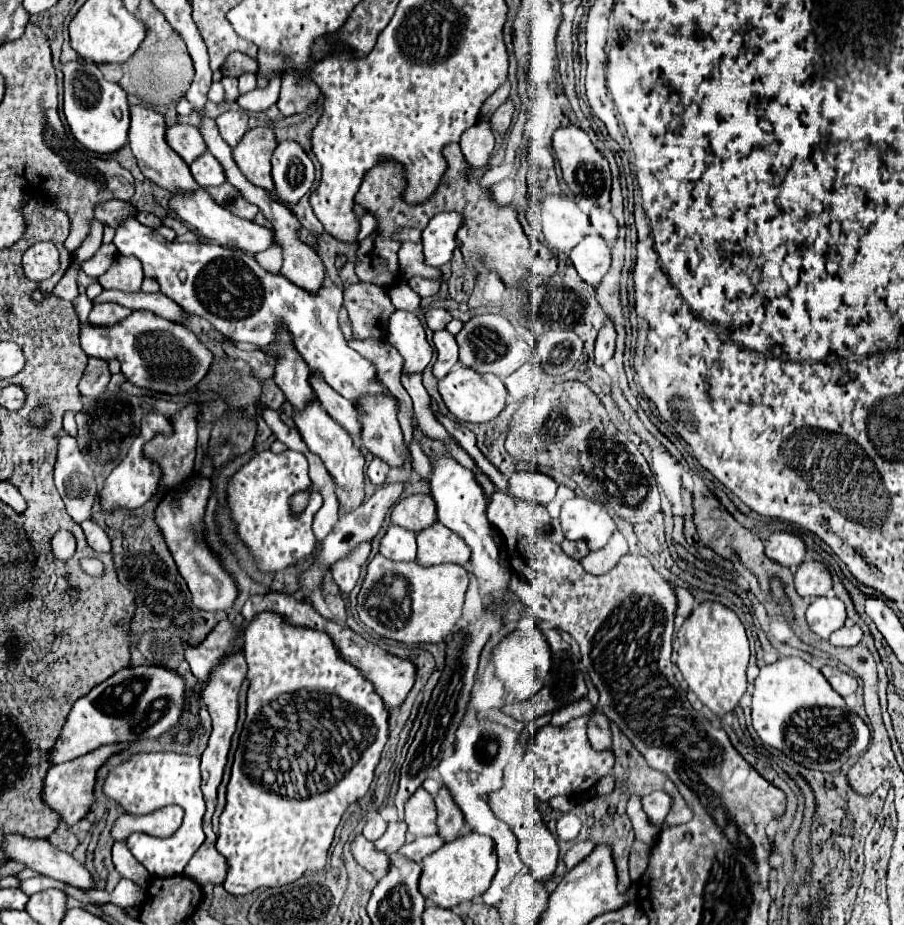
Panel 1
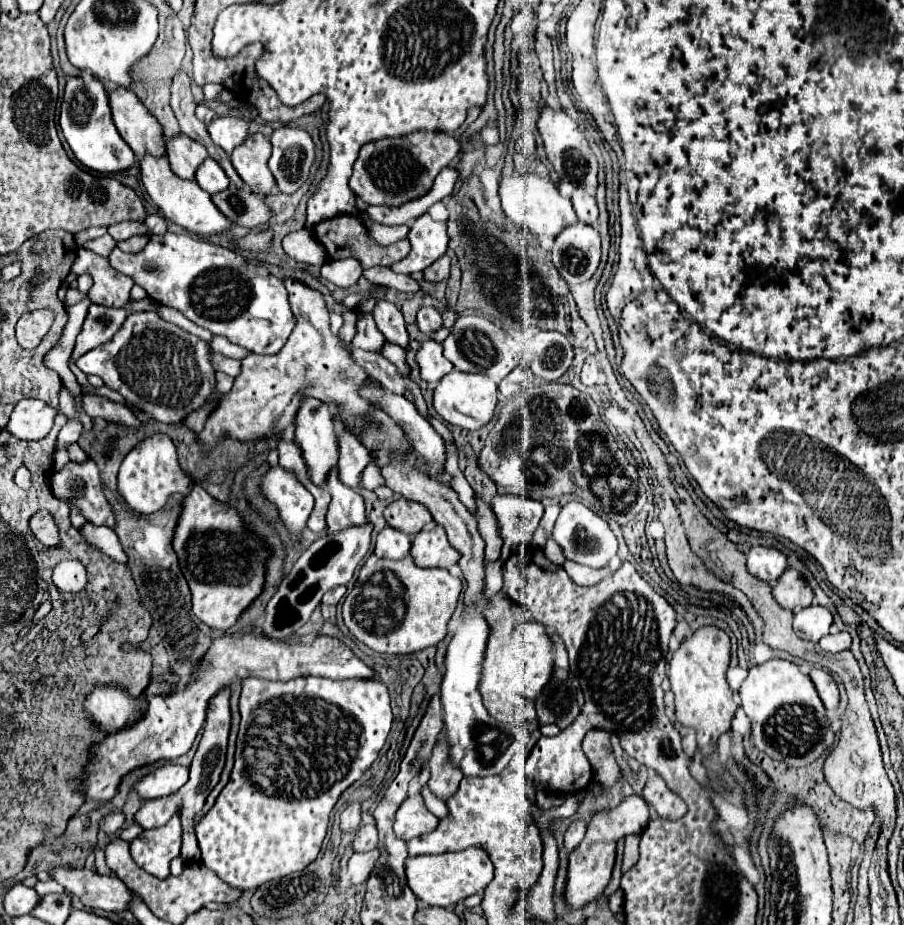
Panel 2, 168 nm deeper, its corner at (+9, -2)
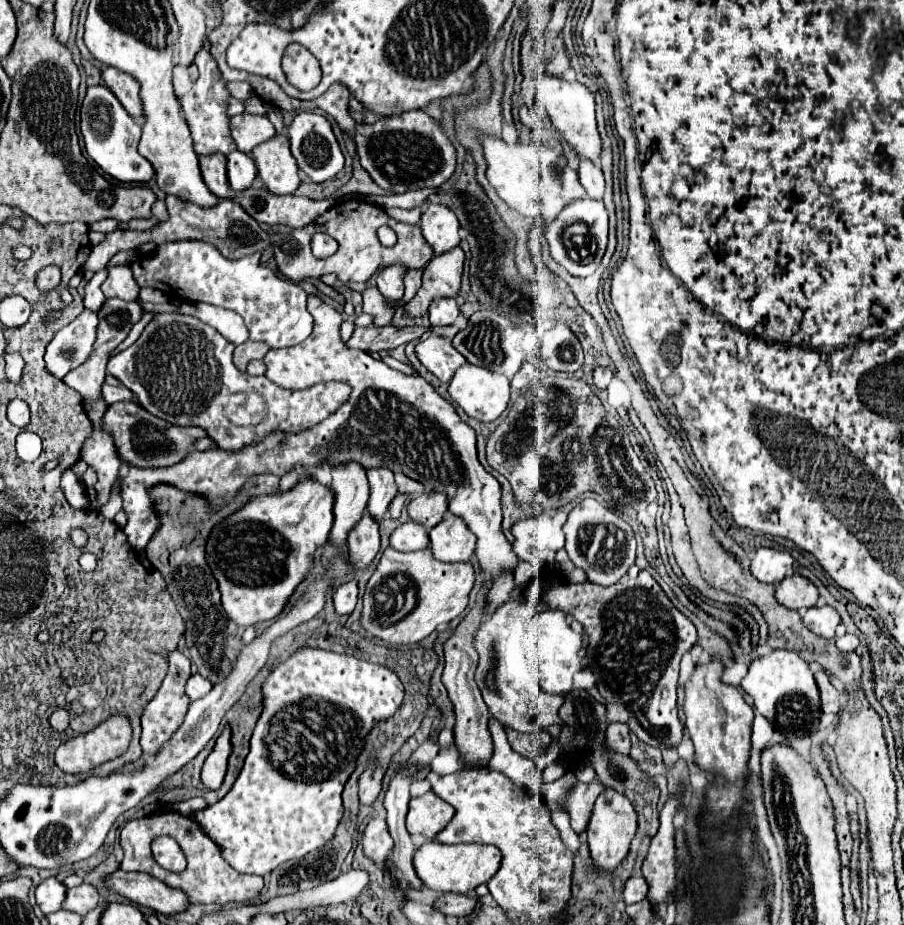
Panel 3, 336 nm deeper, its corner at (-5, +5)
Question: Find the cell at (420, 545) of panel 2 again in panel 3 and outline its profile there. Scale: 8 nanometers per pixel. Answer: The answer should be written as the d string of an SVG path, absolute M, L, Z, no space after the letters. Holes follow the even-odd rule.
M452 513L444 515L436 527L430 529L430 549L438 561L458 563L468 561L474 553L476 537L468 531L464 521Z

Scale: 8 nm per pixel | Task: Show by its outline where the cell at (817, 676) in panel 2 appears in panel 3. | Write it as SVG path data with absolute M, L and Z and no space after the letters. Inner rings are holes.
M816 667L814 671L814 677L816 677L816 683L818 683L818 689L820 689L820 701L822 701L822 711L824 713L838 713L840 711L840 699L842 699L842 691L838 691L830 677L826 675L824 669Z

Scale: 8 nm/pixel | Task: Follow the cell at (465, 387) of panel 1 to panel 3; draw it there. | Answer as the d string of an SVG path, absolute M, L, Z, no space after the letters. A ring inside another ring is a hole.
M462 365L448 387L450 397L482 423L498 419L510 401L510 381L484 367Z

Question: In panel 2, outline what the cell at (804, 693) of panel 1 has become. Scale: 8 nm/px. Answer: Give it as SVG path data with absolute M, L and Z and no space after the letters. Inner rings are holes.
M774 658L764 664L750 666L748 676L740 686L740 698L742 698L742 708L744 708L746 716L752 720L752 742L760 752L768 754L770 758L798 768L798 766L806 766L806 764L814 762L822 752L826 752L834 746L836 736L832 732L830 720L826 718L822 700L810 680L810 676L802 674L796 664Z

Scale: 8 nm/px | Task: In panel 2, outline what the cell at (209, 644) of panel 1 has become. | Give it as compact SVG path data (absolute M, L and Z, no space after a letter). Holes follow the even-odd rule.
M238 632L232 636L222 636L212 642L210 652L196 668L196 680L170 696L152 696L148 700L146 716L128 728L126 732L116 732L102 740L86 768L86 800L110 800L122 782L122 778L142 766L154 764L158 760L174 760L186 754L206 720L208 700L222 688L240 682L248 676L266 680L292 680L298 676L326 676L326 678L374 678L370 666L358 660L352 650L338 638L318 636L312 644L288 644L270 642L262 634Z

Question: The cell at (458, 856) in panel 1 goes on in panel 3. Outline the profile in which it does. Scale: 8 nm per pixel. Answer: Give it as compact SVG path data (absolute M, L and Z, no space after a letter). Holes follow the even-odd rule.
M426 843L414 855L414 869L416 875L424 881L424 885L432 891L440 893L468 893L474 891L478 885L488 883L494 873L500 869L502 853L494 845L478 845L478 843L464 843L464 845L444 845L444 843Z

